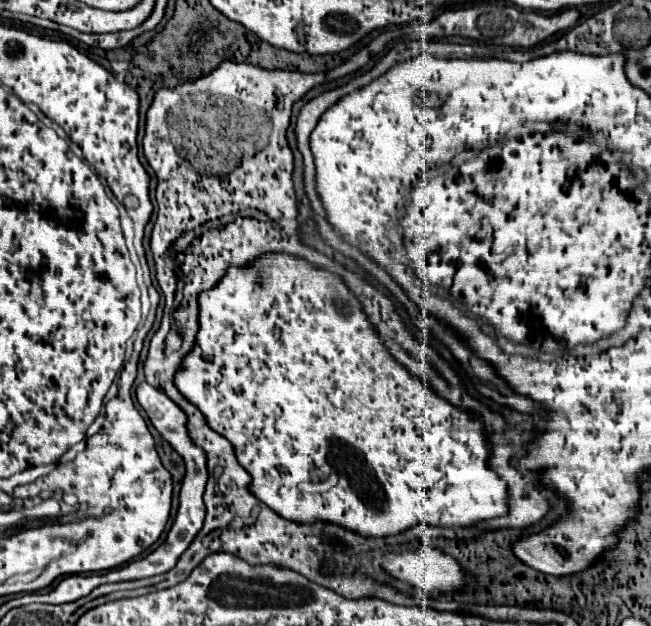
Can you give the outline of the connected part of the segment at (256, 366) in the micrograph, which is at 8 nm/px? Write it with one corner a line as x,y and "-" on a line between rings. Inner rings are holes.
283,252
281,256
261,256
261,260
253,260
249,268
229,268
217,288
201,292
197,340
191,352
185,354
185,360
181,362
181,368
175,374
175,386
193,406
199,408
199,412
203,412
207,426
233,444
239,464
251,474
249,492
253,492
253,496
257,496
285,520
293,520
297,524
315,524
319,520
343,526
345,530
367,538
385,538
401,534
417,524
457,530
471,528
477,522
509,514
509,490
507,484
501,482
501,478
489,466
493,448
489,440
489,430
485,428
481,416
473,410
449,404
445,398
437,396
437,392
429,390
421,382
421,378
403,370
403,366
387,352
377,328
369,322
363,304
359,302
355,292
347,284
343,284
343,278
333,272
327,272
317,264
309,264
299,256
285,256
-
332,472
339,476
339,482
329,492
303,492
301,482
325,478

